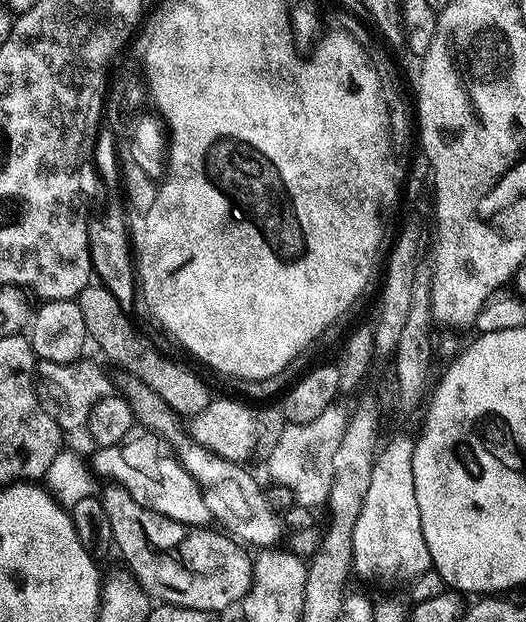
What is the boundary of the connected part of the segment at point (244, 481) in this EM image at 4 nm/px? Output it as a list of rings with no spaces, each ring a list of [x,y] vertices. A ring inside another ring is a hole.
[[[137,383],[128,396],[132,398],[133,414],[139,420],[142,428],[156,433],[162,439],[168,439],[170,447],[177,452],[177,457],[181,463],[202,489],[208,489],[205,500],[209,506],[209,514],[214,520],[218,519],[222,523],[220,526],[232,538],[248,545],[253,549],[273,549],[282,542],[283,519],[278,511],[271,509],[267,501],[262,484],[257,484],[257,479],[248,471],[248,466],[238,463],[231,463],[218,455],[211,454],[205,447],[199,446],[196,442],[181,430],[177,429],[178,420],[164,404],[157,402],[156,393],[147,389],[142,383]],[[210,487],[210,488],[209,488]],[[225,527],[226,528],[225,528]],[[250,543],[250,544],[249,544]]]

